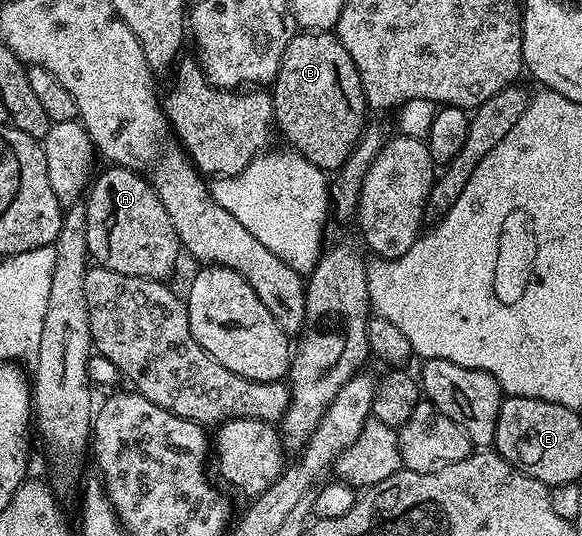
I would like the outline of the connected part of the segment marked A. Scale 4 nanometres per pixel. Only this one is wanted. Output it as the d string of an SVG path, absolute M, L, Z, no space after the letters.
M108 165L105 168L96 180L91 180L86 195L89 256L99 266L114 273L167 280L167 275L176 267L176 258L182 255L182 248L160 194L145 176L131 171L129 167Z

